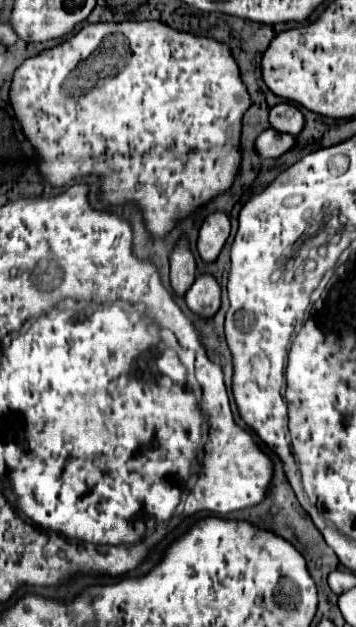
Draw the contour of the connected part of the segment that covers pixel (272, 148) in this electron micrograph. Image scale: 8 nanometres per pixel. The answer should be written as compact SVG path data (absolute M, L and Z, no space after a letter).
M273 128L263 130L255 140L255 150L261 158L279 158L287 150L291 150L295 144L295 138L291 134L275 132Z

